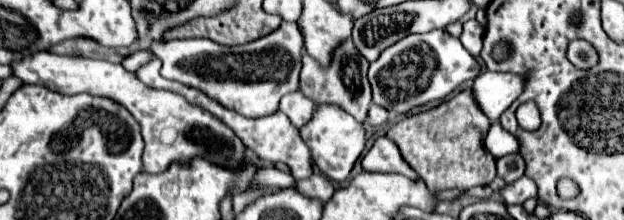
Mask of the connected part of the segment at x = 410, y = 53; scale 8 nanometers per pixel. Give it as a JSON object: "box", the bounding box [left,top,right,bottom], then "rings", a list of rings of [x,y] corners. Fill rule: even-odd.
{"box":[368,30,480,112],"rings":[[[432,30],[428,34],[410,34],[398,40],[390,50],[384,50],[378,60],[370,64],[368,80],[372,84],[372,102],[390,112],[410,112],[432,100],[446,98],[454,88],[466,80],[474,80],[480,74],[478,60],[444,30]]]}

